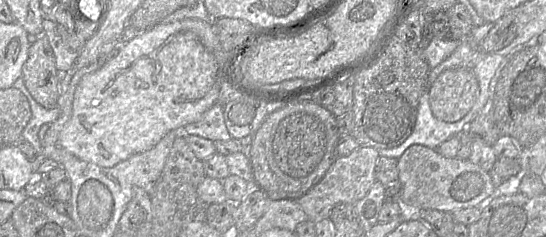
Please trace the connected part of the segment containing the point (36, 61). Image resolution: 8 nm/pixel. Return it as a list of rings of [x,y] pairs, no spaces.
[[[46,35],[36,36],[37,40],[29,47],[29,54],[22,68],[24,83],[32,97],[45,109],[57,106],[60,95],[60,73],[56,68],[56,61],[51,45]]]

